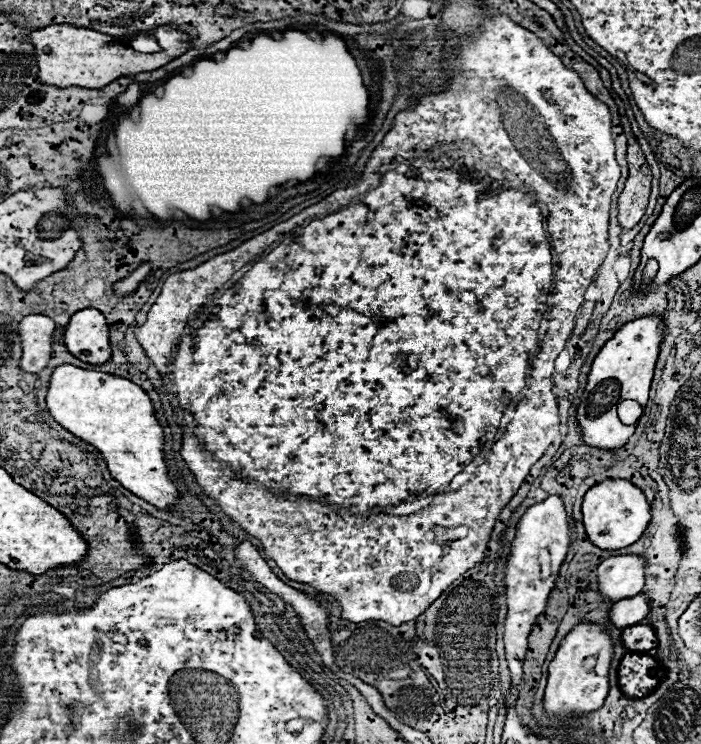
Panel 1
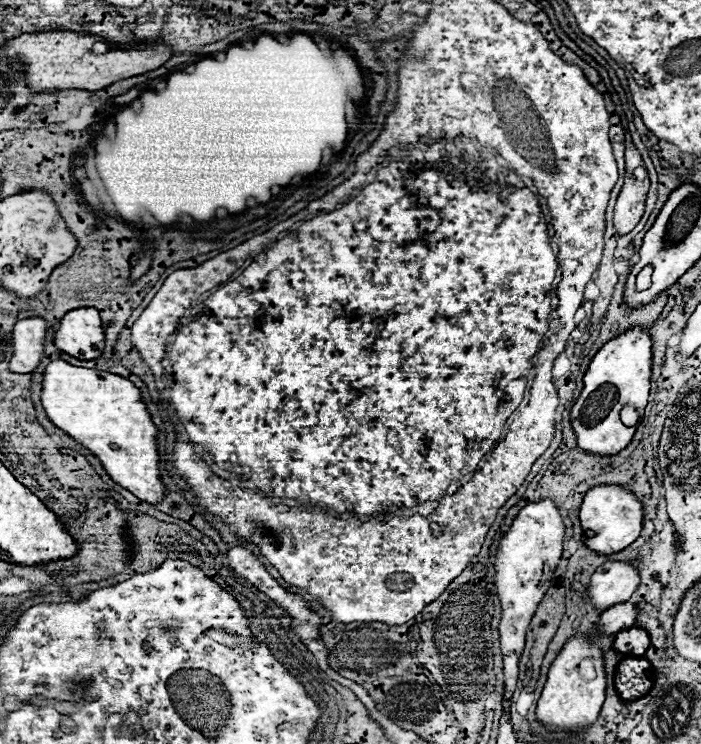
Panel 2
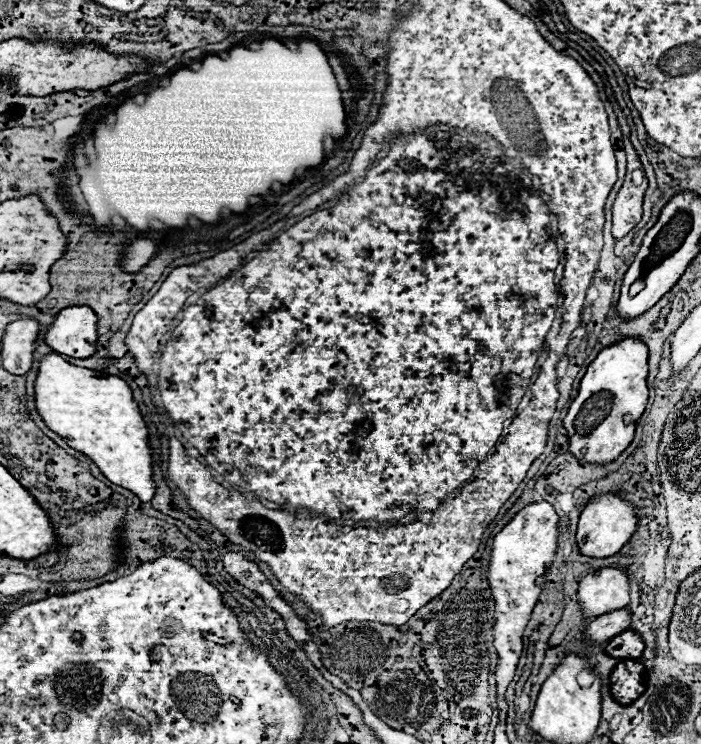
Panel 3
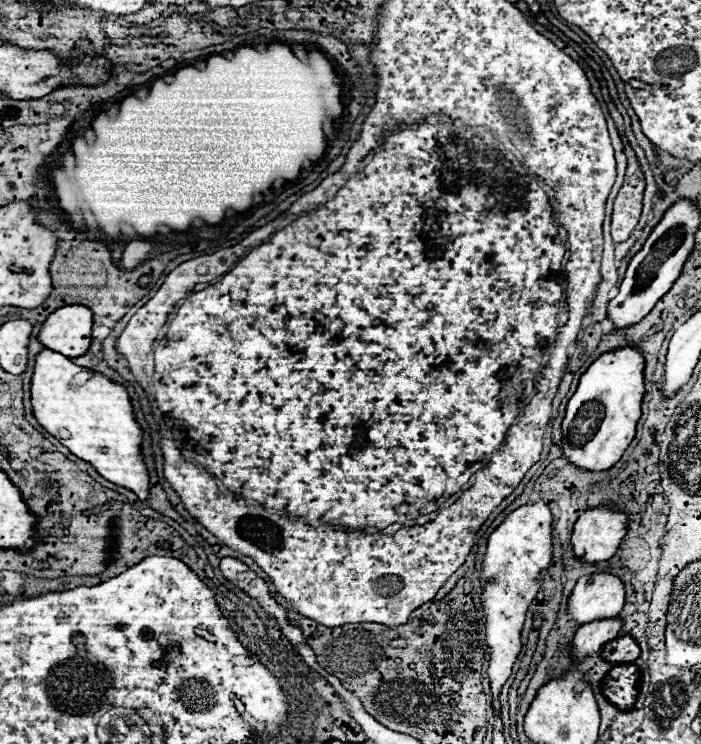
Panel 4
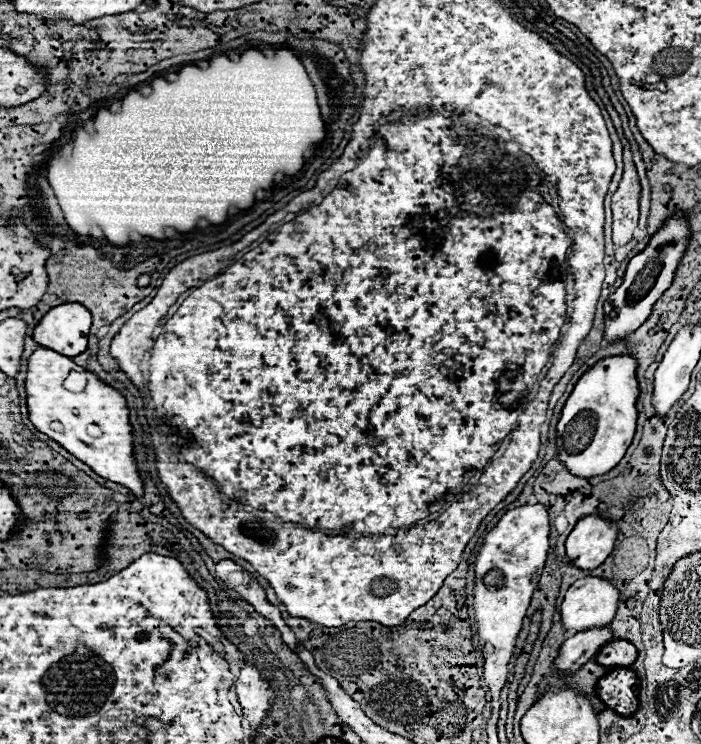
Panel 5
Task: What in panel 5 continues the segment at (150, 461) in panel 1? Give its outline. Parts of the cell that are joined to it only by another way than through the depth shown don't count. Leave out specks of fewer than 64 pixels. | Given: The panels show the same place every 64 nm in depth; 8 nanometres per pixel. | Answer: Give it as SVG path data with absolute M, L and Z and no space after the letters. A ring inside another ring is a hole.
M36 348L30 354L26 382L24 382L30 422L36 426L38 432L50 436L80 462L88 464L98 476L122 484L130 488L134 496L142 498L144 494L142 480L138 476L136 462L132 458L132 428L128 422L126 400L118 390L106 386L92 372L88 372L88 382L82 392L68 392L64 388L64 380L72 370L86 372L80 366L76 366L68 356L48 348ZM90 424L96 424L102 430L98 438L88 434Z

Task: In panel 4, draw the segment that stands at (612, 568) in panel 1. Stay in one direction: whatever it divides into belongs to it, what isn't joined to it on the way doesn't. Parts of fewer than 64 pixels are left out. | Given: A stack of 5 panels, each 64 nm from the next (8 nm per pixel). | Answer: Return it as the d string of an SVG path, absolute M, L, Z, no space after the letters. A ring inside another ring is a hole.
M588 574L582 576L570 598L566 612L576 626L590 624L596 620L614 618L624 606L624 586L620 578L612 574Z

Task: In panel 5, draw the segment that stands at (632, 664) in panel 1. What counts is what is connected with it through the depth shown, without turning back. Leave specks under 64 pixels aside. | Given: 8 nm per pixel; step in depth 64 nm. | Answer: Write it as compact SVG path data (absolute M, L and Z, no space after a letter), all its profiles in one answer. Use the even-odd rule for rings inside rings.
M616 668L602 676L596 686L596 694L620 716L634 716L634 712L638 712L640 686L632 668Z

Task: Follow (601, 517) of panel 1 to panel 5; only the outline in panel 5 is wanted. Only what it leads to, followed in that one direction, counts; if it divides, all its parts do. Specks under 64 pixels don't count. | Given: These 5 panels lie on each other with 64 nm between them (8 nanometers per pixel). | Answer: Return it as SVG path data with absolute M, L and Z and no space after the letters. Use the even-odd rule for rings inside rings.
M584 516L566 540L566 558L580 570L598 568L612 552L618 526L600 516Z

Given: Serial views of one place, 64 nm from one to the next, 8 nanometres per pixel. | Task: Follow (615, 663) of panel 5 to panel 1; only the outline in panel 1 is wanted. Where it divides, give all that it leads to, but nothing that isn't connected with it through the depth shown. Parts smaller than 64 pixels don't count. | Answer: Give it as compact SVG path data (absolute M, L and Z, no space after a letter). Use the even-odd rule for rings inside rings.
M638 624L622 630L620 642L626 650L634 650L634 652L648 652L656 644L654 630L650 630L650 626L646 624Z

